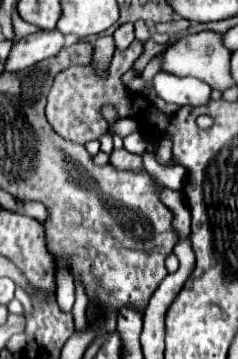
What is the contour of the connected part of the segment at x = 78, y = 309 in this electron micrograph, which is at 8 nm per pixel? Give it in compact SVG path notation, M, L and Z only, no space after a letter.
M79 278L75 279L75 289L76 298L72 309L72 314L74 318L75 331L80 332L86 327L87 324L86 308L89 300Z

